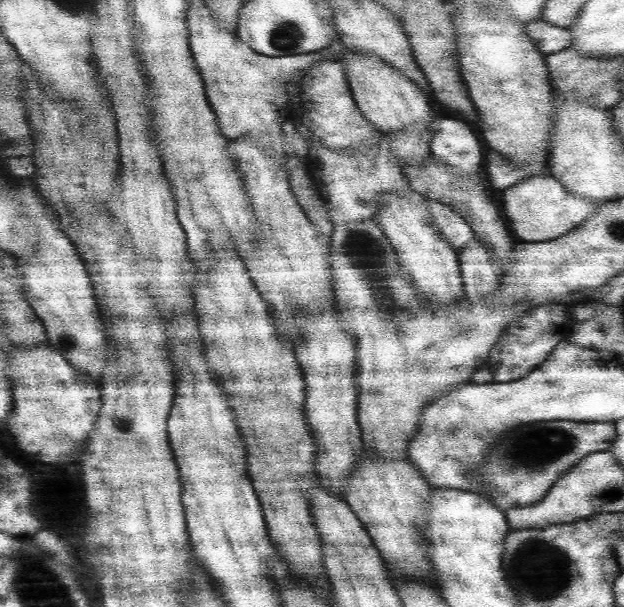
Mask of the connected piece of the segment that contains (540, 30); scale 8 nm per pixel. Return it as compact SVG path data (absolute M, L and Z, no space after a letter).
M543 19L525 23L524 32L543 55L571 46L571 35L568 34L568 29L547 23Z

